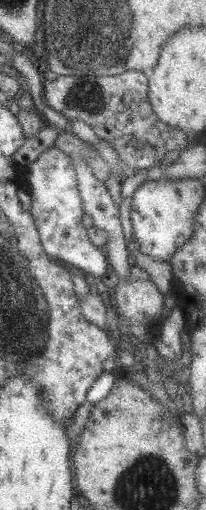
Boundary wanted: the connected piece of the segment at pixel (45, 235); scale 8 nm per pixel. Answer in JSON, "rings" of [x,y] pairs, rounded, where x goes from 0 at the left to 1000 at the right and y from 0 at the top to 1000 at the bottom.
{"rings":[[[252,286],[121,331],[107,353],[136,361],[131,380],[150,394],[131,414],[175,439],[214,496],[248,508],[282,506],[359,520],[456,545],[490,545],[515,531],[519,508],[495,486],[466,486],[427,473],[417,449],[398,445],[408,418],[374,375],[369,339],[335,308]]]}

